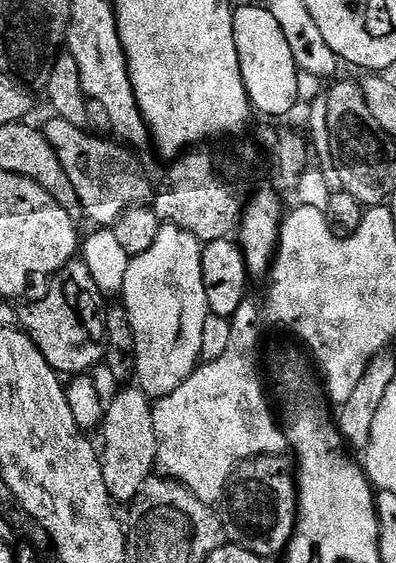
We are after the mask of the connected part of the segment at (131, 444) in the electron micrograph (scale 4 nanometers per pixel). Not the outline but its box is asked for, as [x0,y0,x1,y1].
[100,397,157,503]

